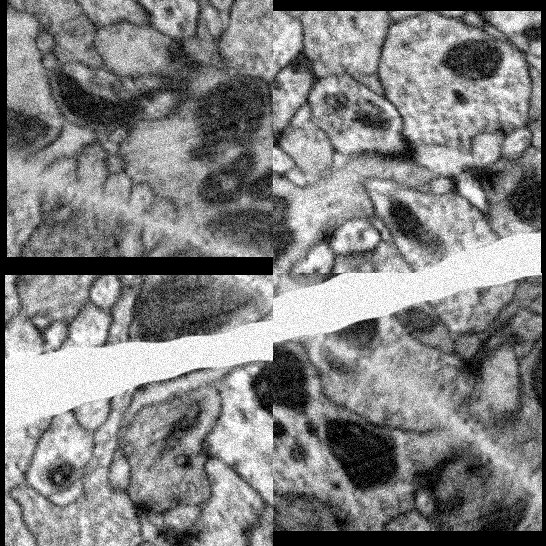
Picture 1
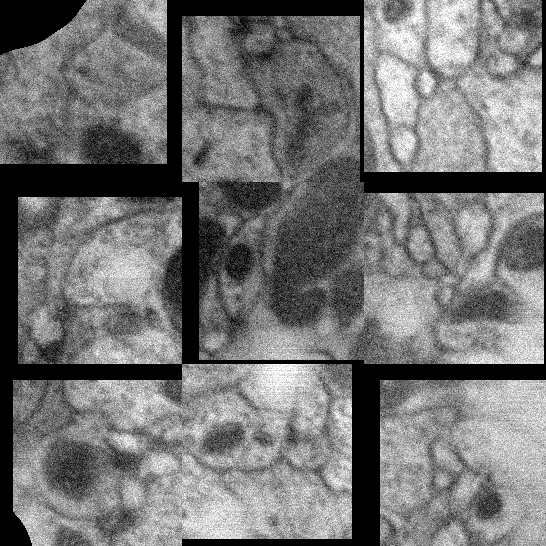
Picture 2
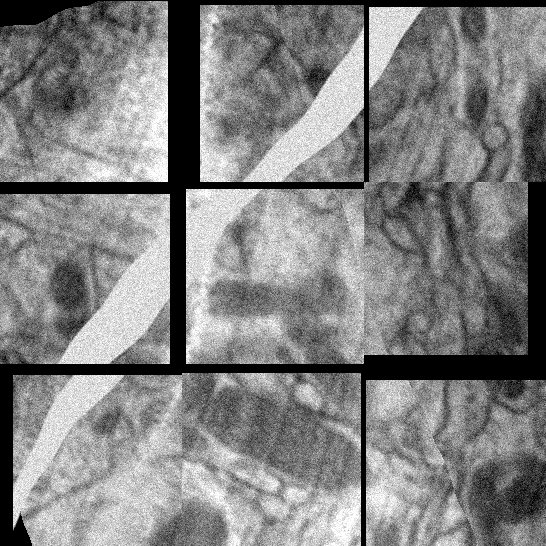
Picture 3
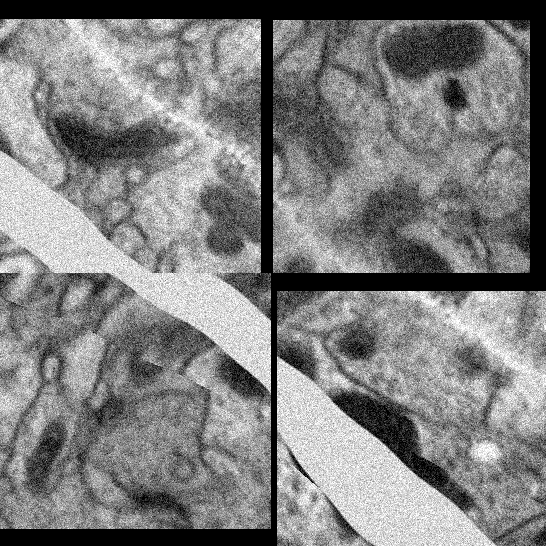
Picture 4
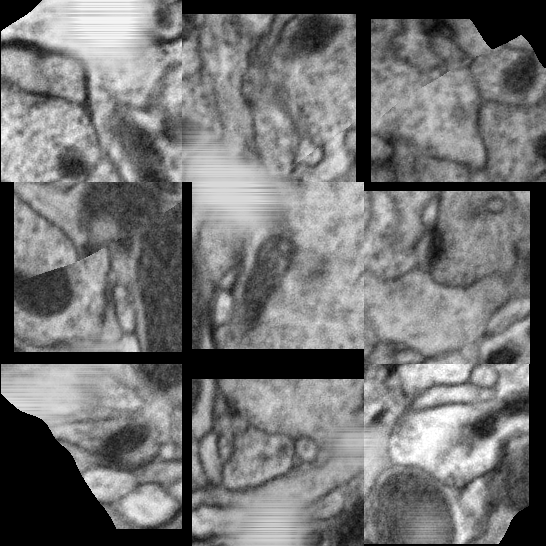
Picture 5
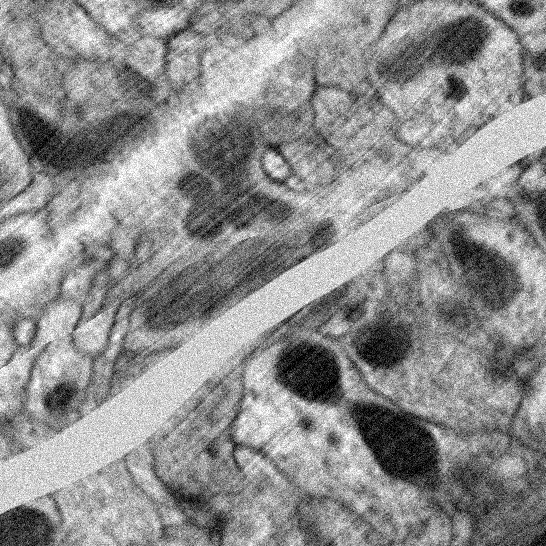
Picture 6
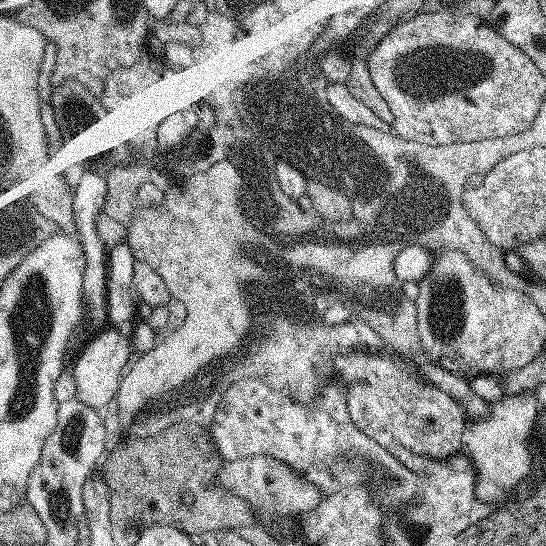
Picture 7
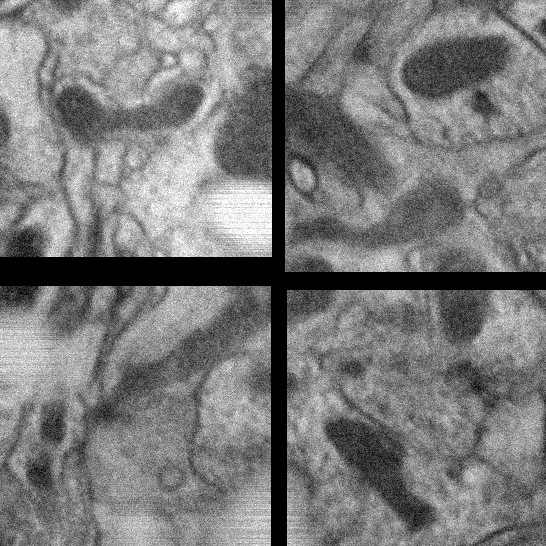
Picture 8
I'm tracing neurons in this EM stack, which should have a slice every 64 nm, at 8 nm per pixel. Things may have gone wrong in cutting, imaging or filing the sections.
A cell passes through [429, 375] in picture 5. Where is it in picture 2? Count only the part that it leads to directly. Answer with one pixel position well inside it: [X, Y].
[398, 100]

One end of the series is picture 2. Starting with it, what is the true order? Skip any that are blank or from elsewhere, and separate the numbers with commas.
2, 1, 6, 4, 8, 7, 3, 5

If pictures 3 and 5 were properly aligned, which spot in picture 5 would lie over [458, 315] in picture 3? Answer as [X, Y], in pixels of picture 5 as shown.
[335, 481]

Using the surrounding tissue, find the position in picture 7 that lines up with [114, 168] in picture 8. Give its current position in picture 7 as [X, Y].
[126, 206]

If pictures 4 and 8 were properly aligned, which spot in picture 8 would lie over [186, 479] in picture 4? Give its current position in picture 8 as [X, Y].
[174, 486]

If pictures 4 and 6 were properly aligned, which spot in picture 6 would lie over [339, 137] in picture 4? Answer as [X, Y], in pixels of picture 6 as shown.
[339, 146]

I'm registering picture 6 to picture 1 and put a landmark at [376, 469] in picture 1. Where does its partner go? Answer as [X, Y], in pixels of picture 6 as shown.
[409, 456]

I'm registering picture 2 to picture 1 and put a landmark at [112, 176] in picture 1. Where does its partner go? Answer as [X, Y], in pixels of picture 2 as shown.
[431, 254]

